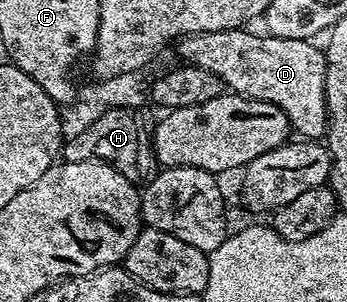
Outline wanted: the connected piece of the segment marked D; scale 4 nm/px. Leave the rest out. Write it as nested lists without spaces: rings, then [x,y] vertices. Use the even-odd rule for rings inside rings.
[[[246,28],[226,29],[194,33],[178,42],[180,62],[196,65],[205,71],[213,71],[230,92],[240,93],[243,97],[261,99],[273,103],[285,111],[291,121],[291,128],[300,138],[323,139],[327,135],[327,96],[325,95],[325,71],[327,58],[324,50],[315,46],[314,40],[281,39],[259,33],[247,33]]]

